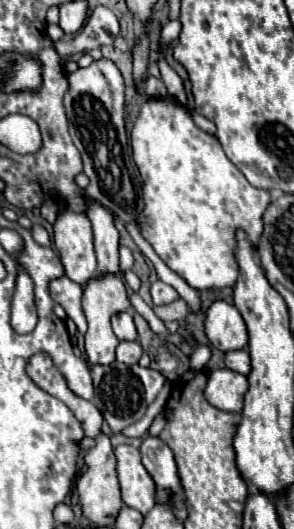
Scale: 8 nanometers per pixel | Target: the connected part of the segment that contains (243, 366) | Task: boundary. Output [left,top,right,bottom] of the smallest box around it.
[225,350,251,376]

